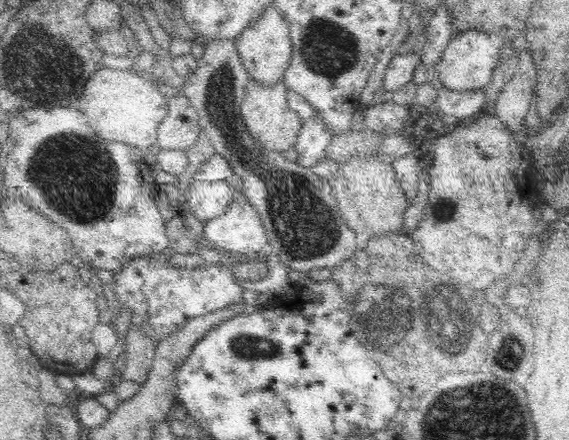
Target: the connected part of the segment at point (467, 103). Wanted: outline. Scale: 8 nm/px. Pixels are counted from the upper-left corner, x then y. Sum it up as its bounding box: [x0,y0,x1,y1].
[434,86,486,123]

